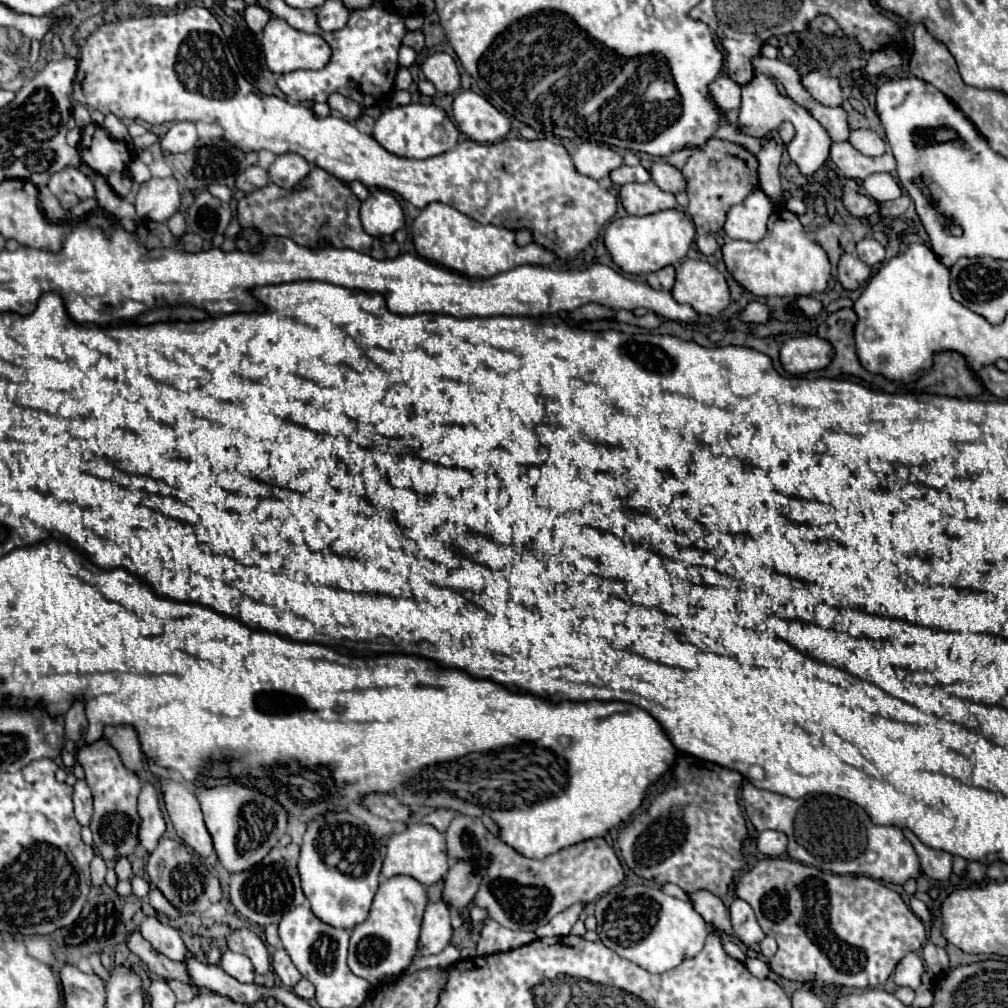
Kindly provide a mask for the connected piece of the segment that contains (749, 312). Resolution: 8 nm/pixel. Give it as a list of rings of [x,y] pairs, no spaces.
[[[754,301],[754,303],[748,303],[748,307],[742,311],[740,317],[748,323],[764,323],[764,321],[768,321],[768,315],[770,315],[768,307],[764,303]]]

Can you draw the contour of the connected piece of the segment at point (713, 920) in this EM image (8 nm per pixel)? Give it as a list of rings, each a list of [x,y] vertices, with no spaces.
[[[698,891],[698,893],[690,893],[690,899],[694,903],[694,909],[704,917],[706,923],[710,923],[716,931],[734,937],[734,929],[730,925],[730,913],[716,895],[708,891]]]

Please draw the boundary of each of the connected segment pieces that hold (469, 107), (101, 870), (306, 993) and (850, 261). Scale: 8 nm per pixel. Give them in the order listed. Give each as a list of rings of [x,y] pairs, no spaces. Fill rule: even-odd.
[[[460,91],[452,103],[458,129],[476,143],[492,143],[510,131],[510,119],[474,91]]]
[[[94,857],[90,863],[90,879],[94,887],[102,887],[104,885],[104,875],[106,875],[106,863],[102,861],[102,857]]]
[[[302,979],[296,987],[294,987],[294,993],[302,999],[314,999],[314,985],[308,981],[308,979]]]
[[[846,253],[846,255],[842,255],[842,259],[838,263],[838,279],[844,289],[854,291],[870,279],[870,267],[866,263],[862,263],[856,255]]]

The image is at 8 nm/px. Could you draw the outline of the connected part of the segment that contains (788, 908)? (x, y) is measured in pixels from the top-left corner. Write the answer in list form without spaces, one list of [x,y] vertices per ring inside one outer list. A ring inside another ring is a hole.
[[[762,859],[736,885],[736,895],[750,903],[760,927],[778,943],[770,969],[790,981],[816,979],[844,987],[878,987],[884,983],[906,953],[918,953],[926,941],[922,921],[906,907],[900,895],[880,881],[864,875],[834,875],[792,859]]]

